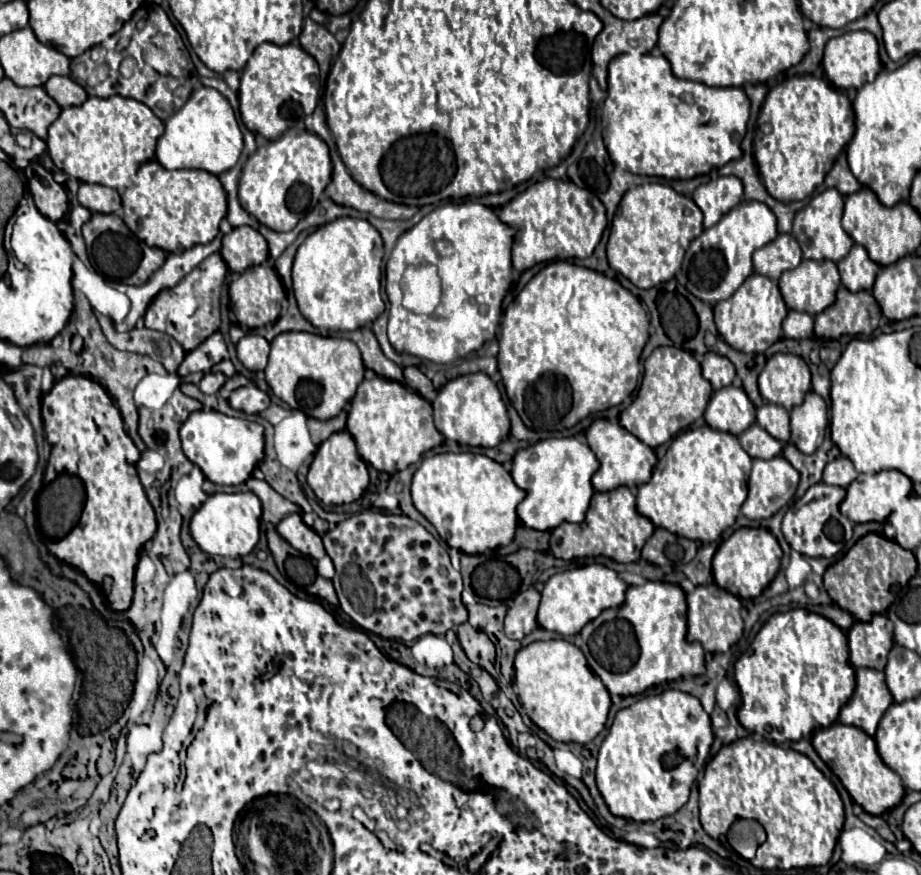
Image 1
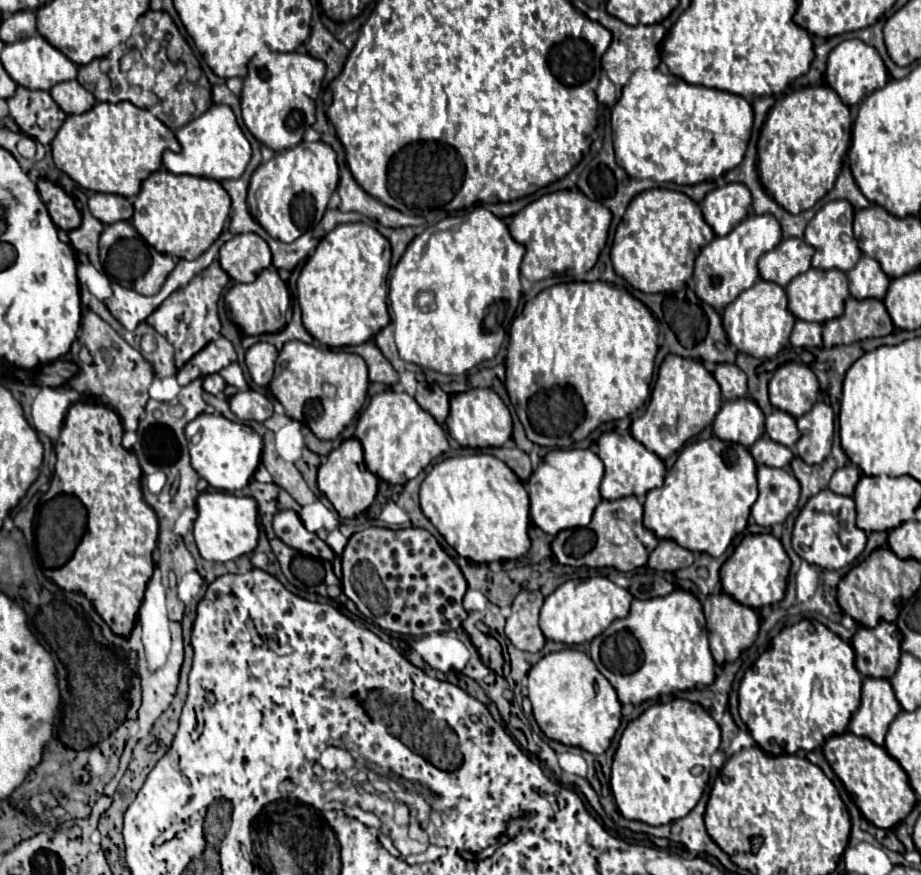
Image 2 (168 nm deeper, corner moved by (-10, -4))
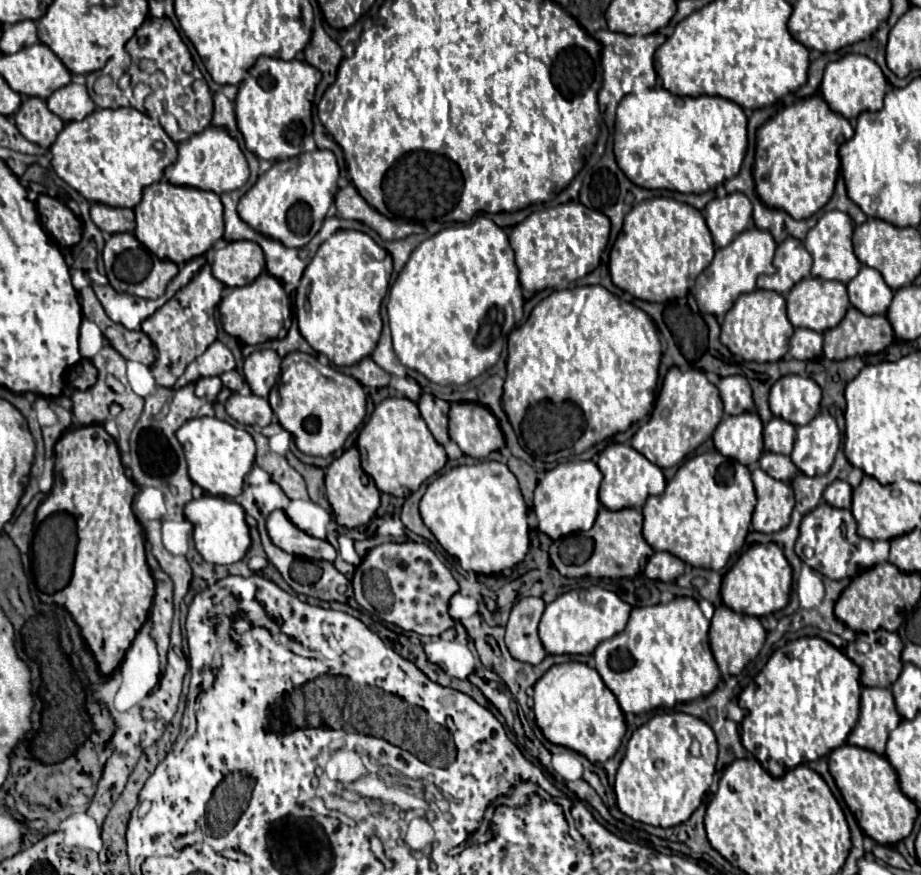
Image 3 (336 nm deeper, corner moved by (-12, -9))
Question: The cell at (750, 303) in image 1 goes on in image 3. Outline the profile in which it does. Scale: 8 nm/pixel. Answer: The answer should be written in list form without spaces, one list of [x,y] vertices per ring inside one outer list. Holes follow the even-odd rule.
[[[754,290],[750,294],[742,294],[732,306],[732,310],[726,314],[722,322],[720,342],[736,356],[738,352],[742,352],[744,360],[778,362],[788,352],[788,342],[792,338],[792,332],[794,332],[794,326],[786,316],[784,296],[770,290]]]

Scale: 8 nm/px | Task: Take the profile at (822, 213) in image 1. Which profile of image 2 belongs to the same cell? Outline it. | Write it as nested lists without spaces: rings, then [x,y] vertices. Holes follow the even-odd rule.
[[[846,199],[830,201],[826,203],[810,221],[804,233],[804,241],[816,249],[812,257],[812,267],[818,269],[840,269],[840,271],[850,271],[856,261],[860,259],[860,249],[858,241],[852,233],[852,217],[854,217],[854,207]]]

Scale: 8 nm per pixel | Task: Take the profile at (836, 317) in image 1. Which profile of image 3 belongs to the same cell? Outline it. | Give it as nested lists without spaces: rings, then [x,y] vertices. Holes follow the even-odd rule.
[[[850,308],[836,328],[824,332],[824,356],[828,360],[846,360],[862,354],[878,354],[892,344],[892,340],[894,332],[886,316],[864,316],[856,308]]]

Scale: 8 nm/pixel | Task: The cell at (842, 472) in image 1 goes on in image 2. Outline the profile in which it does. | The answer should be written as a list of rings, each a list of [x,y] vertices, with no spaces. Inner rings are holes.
[[[848,463],[848,465],[844,465],[842,469],[838,469],[832,475],[828,489],[834,491],[834,493],[838,493],[838,495],[848,495],[850,497],[854,493],[854,489],[856,489],[856,483],[858,481],[860,481],[858,467],[852,465],[852,463]]]

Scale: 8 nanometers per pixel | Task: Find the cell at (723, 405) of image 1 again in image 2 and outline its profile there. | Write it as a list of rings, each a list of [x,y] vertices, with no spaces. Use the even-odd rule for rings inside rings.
[[[740,397],[726,401],[714,419],[714,435],[722,441],[738,441],[750,447],[764,433],[764,413],[750,401]]]

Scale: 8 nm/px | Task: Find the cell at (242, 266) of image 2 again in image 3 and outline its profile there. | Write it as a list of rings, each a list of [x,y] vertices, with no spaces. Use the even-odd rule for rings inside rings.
[[[238,240],[238,242],[228,242],[222,250],[214,252],[214,262],[212,262],[212,274],[216,280],[220,280],[224,286],[236,288],[236,286],[246,286],[248,282],[254,282],[260,274],[264,272],[264,252],[256,242],[248,240]]]

